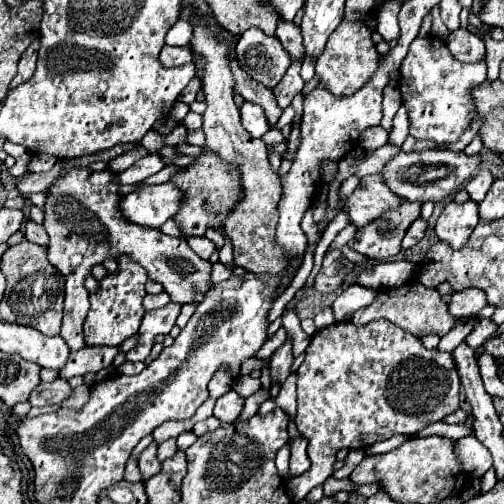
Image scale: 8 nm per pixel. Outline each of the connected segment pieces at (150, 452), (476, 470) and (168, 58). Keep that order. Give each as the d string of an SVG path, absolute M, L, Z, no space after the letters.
M151 443L139 457L139 469L145 475L145 479L149 479L153 473L157 473L161 469L161 463L157 459L157 443Z
M463 437L455 441L455 451L463 463L463 469L471 477L483 477L493 467L491 453L473 437Z
M165 45L161 49L159 61L165 67L181 67L185 63L191 63L193 61L193 55L191 55L191 49L189 47L169 47L169 45Z

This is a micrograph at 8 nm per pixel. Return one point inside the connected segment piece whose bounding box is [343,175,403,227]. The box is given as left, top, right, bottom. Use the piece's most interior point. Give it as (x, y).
(372, 197)

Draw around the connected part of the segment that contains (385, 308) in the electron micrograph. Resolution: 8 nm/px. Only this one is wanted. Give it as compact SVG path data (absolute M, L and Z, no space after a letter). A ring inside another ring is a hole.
M409 281L396 289L379 291L377 298L369 307L353 313L353 317L351 317L351 321L355 325L365 325L375 319L387 319L387 321L403 327L405 331L413 333L415 337L425 337L425 335L443 337L453 329L453 325L457 321L453 315L449 315L447 303L441 301L441 295L435 289L427 289L416 281Z

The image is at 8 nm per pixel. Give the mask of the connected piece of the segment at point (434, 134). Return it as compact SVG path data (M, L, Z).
M425 37L415 39L409 45L409 53L399 69L399 91L403 97L403 105L409 111L409 131L417 139L431 139L437 143L451 143L461 137L461 133L467 129L467 125L475 119L475 103L471 97L473 87L481 85L487 79L487 63L461 63L449 55L449 49L443 39L439 37Z

